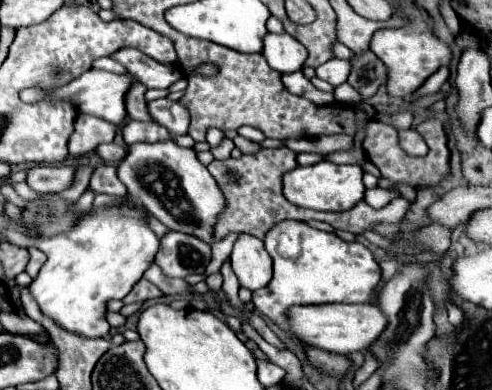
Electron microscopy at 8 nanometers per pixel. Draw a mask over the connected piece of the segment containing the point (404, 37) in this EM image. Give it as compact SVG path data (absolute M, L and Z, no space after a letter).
M410 19L408 25L402 29L378 29L370 39L370 49L386 63L390 71L390 77L386 83L388 93L406 103L418 101L420 99L418 89L422 87L422 83L432 73L436 73L442 65L450 65L452 61L450 47L434 35L428 23L420 19Z

